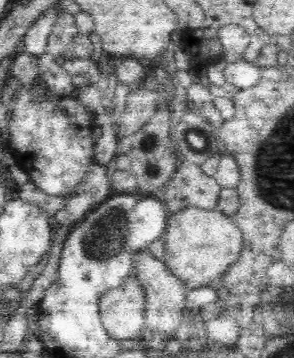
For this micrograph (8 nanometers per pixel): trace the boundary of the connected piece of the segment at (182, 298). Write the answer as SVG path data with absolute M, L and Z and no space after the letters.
M150 250L136 251L132 259L135 278L145 288L145 328L141 336L159 333L166 340L174 338L186 313L187 288L167 268L164 262L157 260Z

